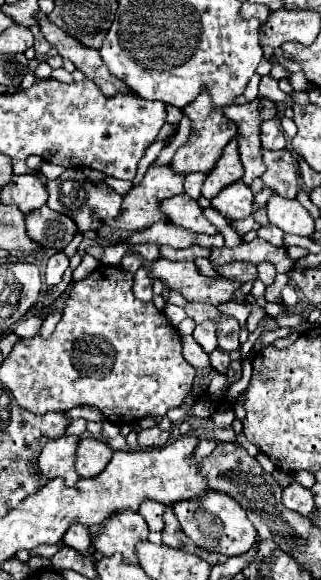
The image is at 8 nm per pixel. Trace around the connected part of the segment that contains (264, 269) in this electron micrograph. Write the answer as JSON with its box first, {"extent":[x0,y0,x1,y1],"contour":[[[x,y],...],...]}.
{"extent":[257,262,275,286],"contour":[[[261,262],[261,264],[257,264],[257,278],[265,284],[265,286],[271,286],[273,284],[273,280],[275,280],[275,268],[273,268],[273,264],[269,264],[269,262]]]}

